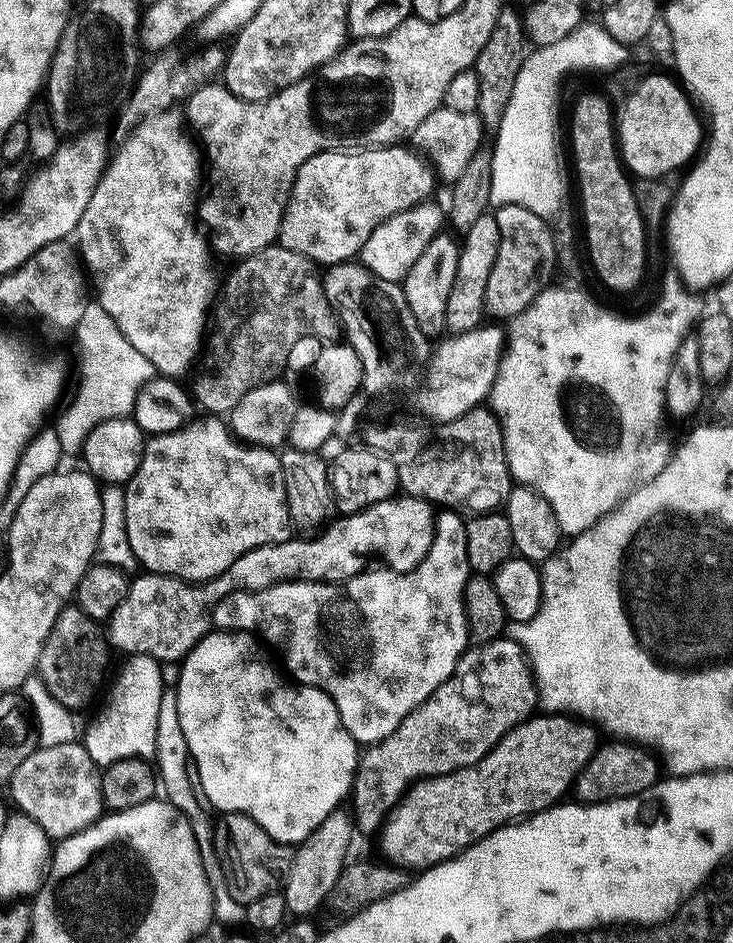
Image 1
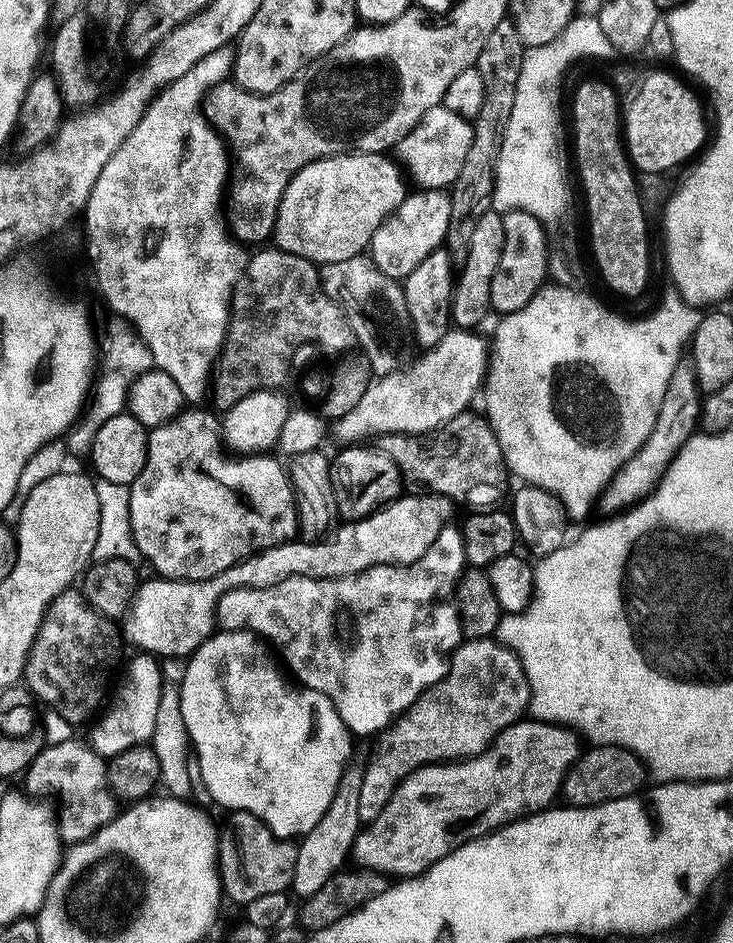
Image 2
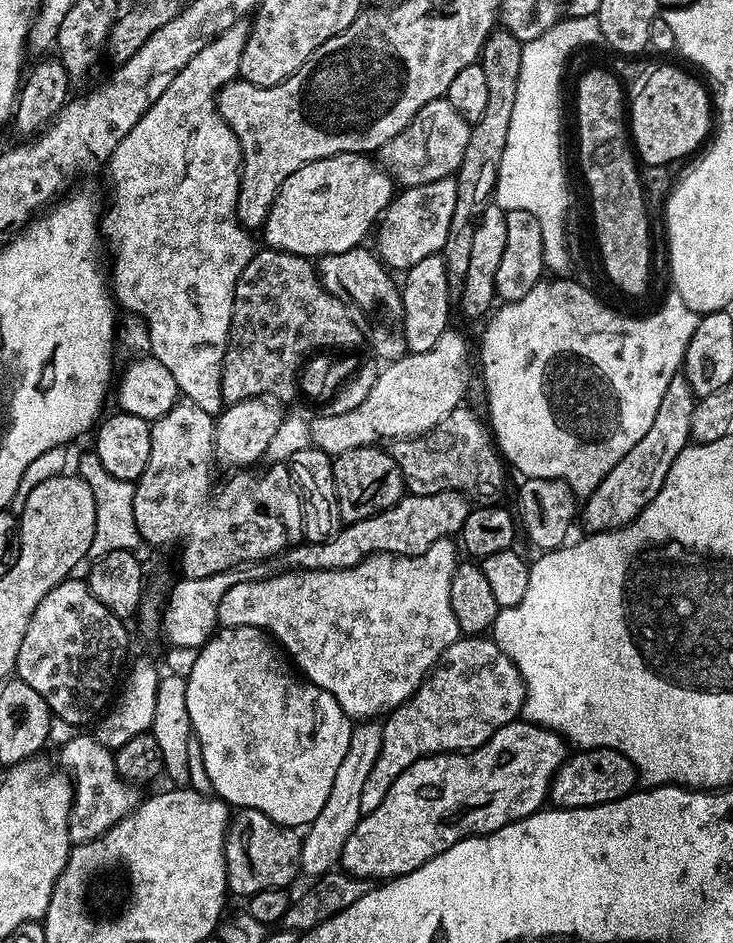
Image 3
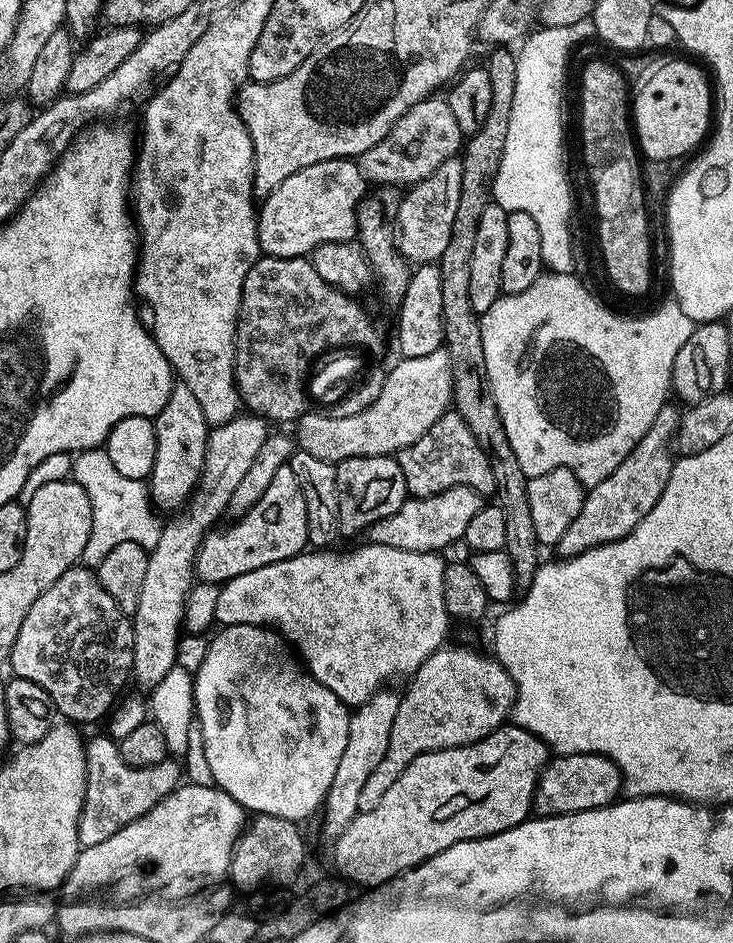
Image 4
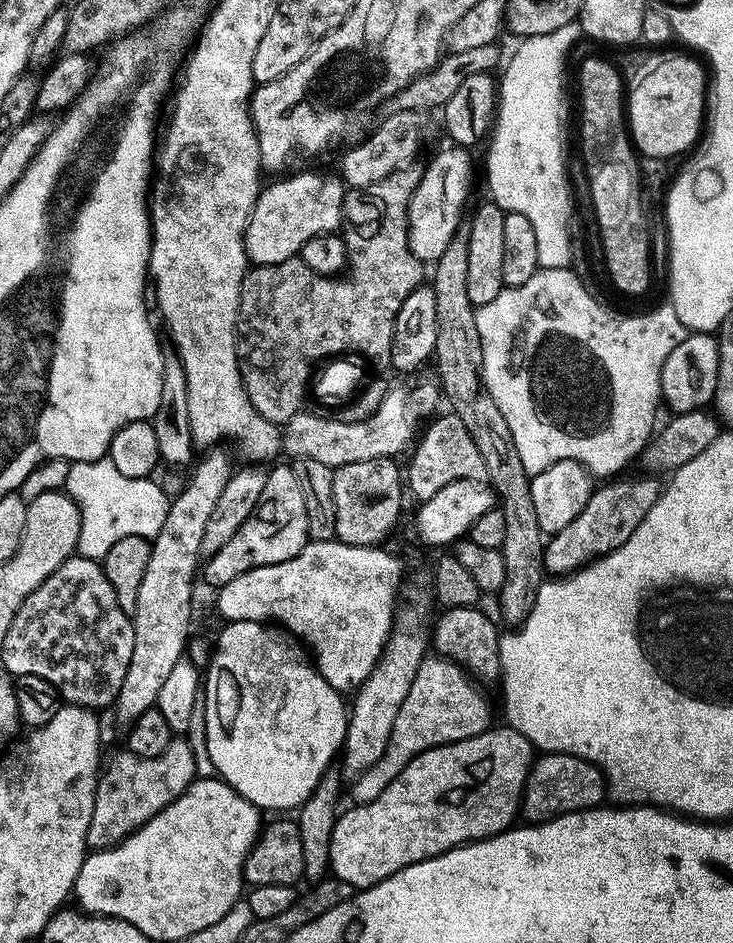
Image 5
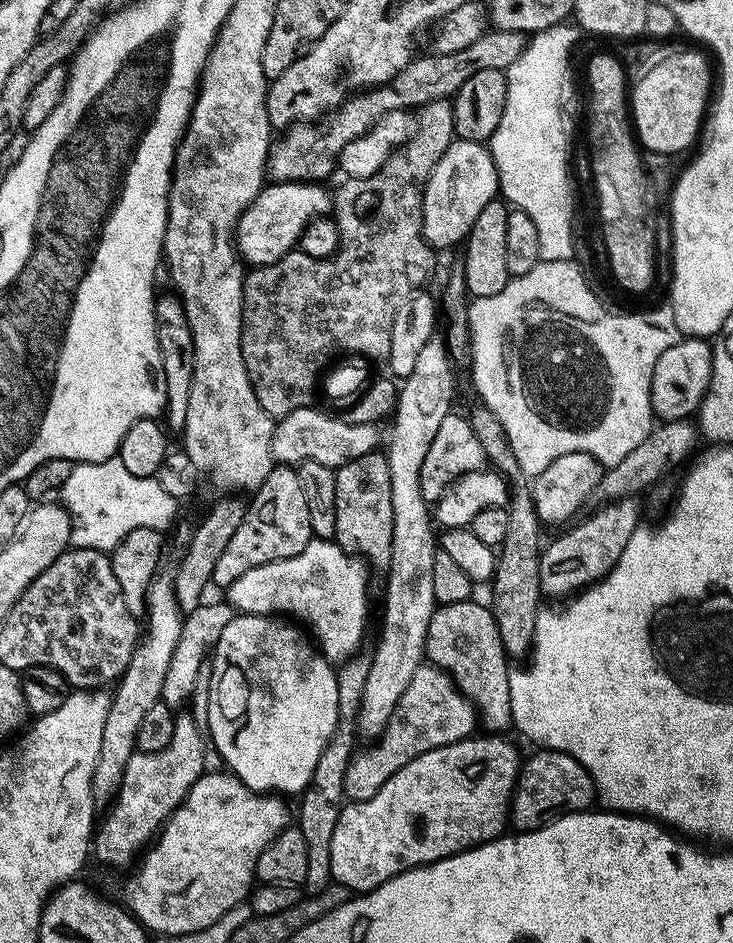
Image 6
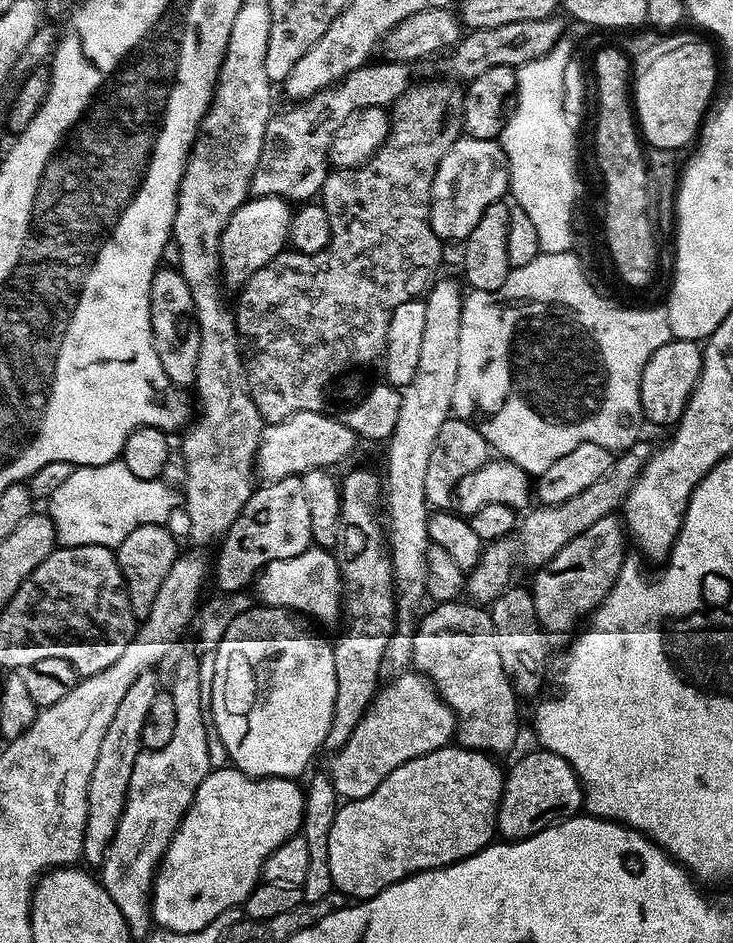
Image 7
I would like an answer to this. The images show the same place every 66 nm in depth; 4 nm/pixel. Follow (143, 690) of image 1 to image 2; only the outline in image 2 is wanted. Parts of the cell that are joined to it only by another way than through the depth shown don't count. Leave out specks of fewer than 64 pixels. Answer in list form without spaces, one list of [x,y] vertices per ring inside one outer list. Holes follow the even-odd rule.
[[[136,654],[125,666],[124,677],[121,678],[116,693],[114,688],[103,709],[104,717],[92,728],[90,747],[98,755],[105,758],[120,756],[126,750],[147,745],[151,741],[154,734],[154,718],[158,718],[160,690],[166,683],[165,677],[160,677],[160,664],[161,661],[151,654]]]

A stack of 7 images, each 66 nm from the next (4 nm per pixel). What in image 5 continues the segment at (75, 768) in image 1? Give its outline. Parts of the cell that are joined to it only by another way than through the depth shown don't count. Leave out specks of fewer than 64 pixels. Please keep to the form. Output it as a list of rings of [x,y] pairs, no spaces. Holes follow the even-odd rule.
[[[174,738],[158,758],[142,758],[133,752],[121,750],[103,761],[96,782],[94,814],[90,830],[86,830],[89,849],[113,848],[143,824],[150,822],[170,802],[174,802],[197,779],[196,752],[184,741]]]

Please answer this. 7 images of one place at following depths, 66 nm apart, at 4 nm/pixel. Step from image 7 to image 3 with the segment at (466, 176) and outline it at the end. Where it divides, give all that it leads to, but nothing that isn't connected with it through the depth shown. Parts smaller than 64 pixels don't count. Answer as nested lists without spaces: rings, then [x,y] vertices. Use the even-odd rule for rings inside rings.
[[[451,176],[438,182],[426,182],[422,186],[404,188],[393,199],[378,224],[380,248],[378,255],[389,269],[407,270],[422,262],[422,258],[443,253],[446,234],[450,230],[450,218],[454,218],[456,181]]]

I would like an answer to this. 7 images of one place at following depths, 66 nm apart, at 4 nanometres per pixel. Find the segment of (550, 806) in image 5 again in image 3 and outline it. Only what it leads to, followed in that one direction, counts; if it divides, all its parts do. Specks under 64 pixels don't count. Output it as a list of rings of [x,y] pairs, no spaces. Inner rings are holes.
[[[586,748],[573,751],[558,769],[552,779],[550,800],[557,808],[593,808],[630,795],[637,784],[637,770],[626,754],[613,748]]]

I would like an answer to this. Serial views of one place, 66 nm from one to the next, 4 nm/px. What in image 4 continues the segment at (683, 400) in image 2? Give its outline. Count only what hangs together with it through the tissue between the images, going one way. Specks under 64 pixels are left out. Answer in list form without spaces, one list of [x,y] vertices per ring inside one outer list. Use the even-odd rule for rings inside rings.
[[[667,402],[658,410],[658,418],[654,418],[654,426],[646,430],[644,437],[626,454],[626,458],[598,486],[587,489],[582,502],[582,510],[578,510],[578,518],[566,526],[566,534],[558,538],[554,545],[557,557],[577,556],[591,548],[597,548],[610,542],[618,542],[654,510],[658,498],[662,498],[662,490],[666,490],[666,482],[670,482],[674,463],[674,445],[676,432],[680,428],[681,409],[676,409],[672,402]]]

